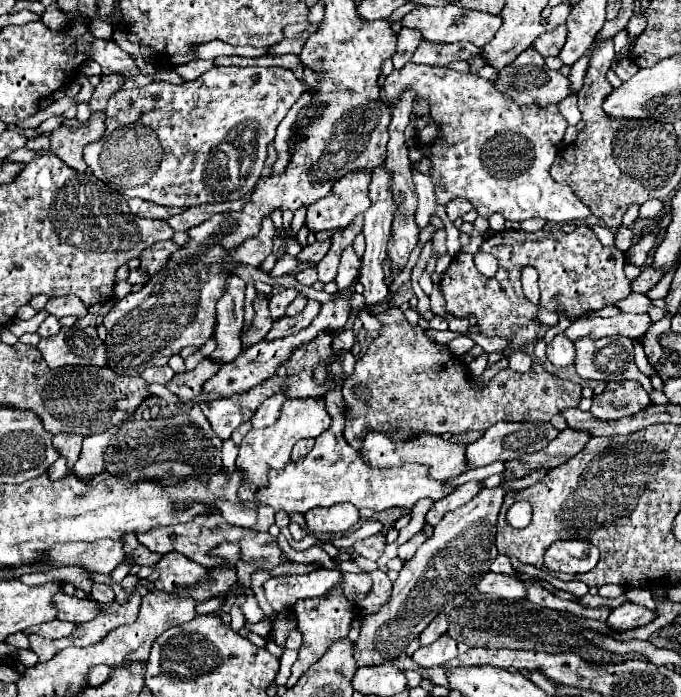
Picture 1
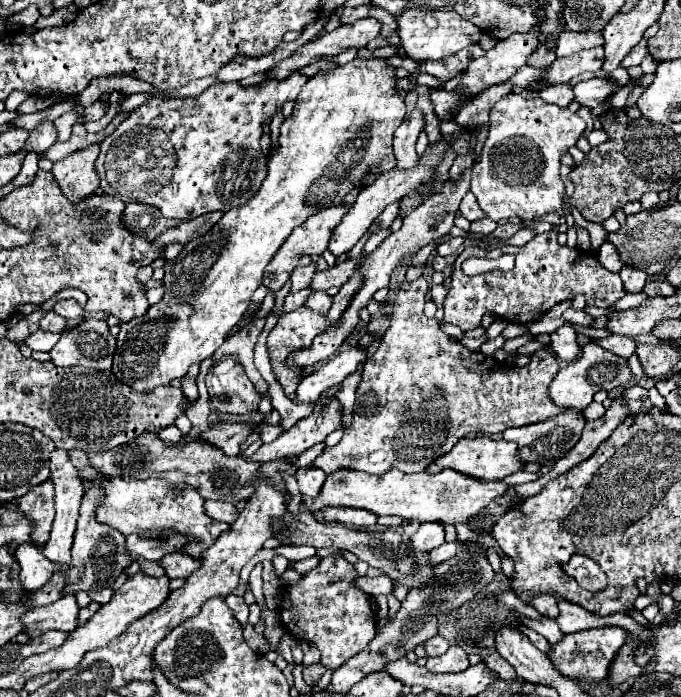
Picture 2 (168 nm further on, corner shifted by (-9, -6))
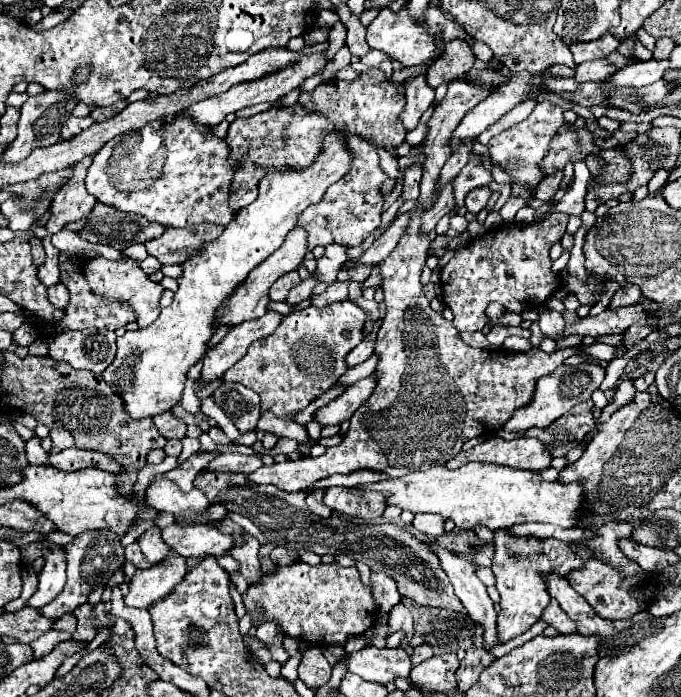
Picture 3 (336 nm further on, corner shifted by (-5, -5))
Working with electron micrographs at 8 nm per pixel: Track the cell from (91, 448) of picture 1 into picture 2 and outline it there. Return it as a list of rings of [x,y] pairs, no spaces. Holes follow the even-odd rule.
[[[92,485],[92,489],[84,493],[72,545],[72,569],[66,573],[66,593],[106,589],[118,579],[124,567],[130,565],[130,559],[124,549],[124,535],[118,529],[112,529],[110,525],[102,525],[100,521],[96,521],[96,501],[100,501],[100,497],[104,497],[104,493],[100,493],[100,485]]]

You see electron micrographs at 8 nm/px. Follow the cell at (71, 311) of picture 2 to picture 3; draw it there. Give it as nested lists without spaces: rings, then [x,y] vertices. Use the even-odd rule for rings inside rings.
[[[54,284],[48,288],[48,300],[56,306],[56,308],[66,308],[68,304],[68,288],[64,284]]]

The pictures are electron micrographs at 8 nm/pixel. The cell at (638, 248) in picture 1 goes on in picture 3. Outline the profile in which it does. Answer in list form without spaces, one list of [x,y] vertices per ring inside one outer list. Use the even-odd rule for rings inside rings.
[[[628,284],[628,286],[620,288],[620,290],[612,296],[608,308],[612,310],[612,308],[622,308],[622,306],[632,306],[632,304],[636,304],[636,302],[640,302],[640,288]]]

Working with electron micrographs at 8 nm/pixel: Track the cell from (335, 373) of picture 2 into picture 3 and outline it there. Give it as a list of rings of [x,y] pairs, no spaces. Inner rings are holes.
[[[368,336],[368,338],[364,338],[364,340],[346,356],[346,364],[348,364],[348,366],[362,364],[362,362],[368,360],[372,354],[374,354],[374,340]]]

